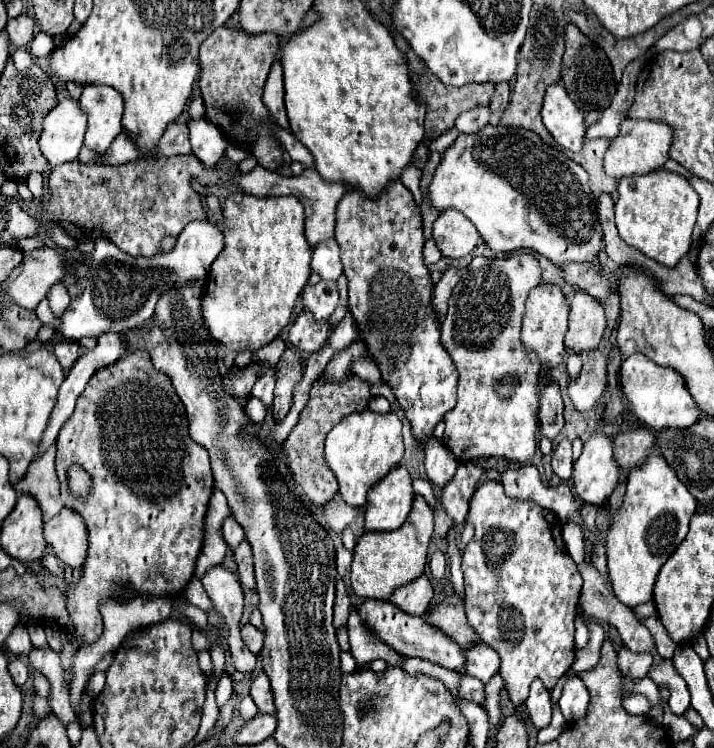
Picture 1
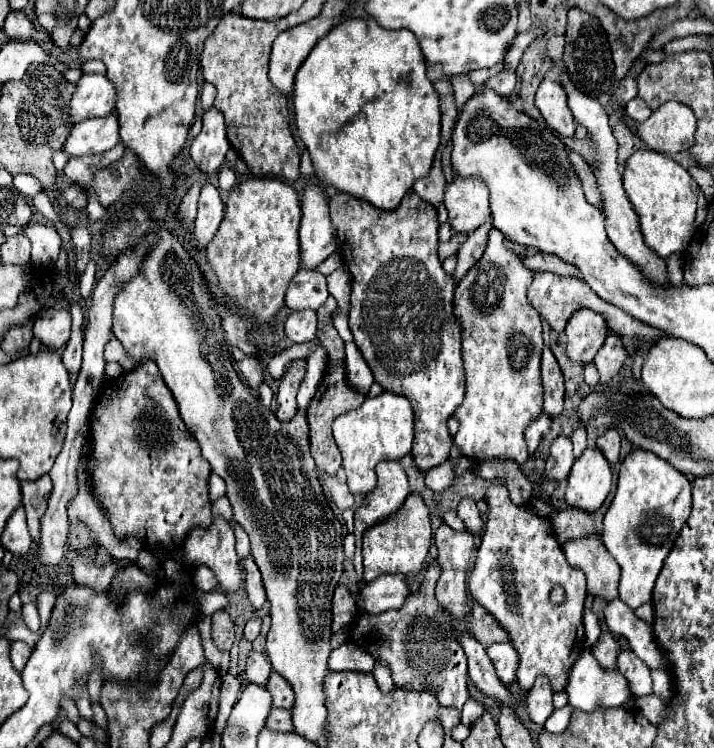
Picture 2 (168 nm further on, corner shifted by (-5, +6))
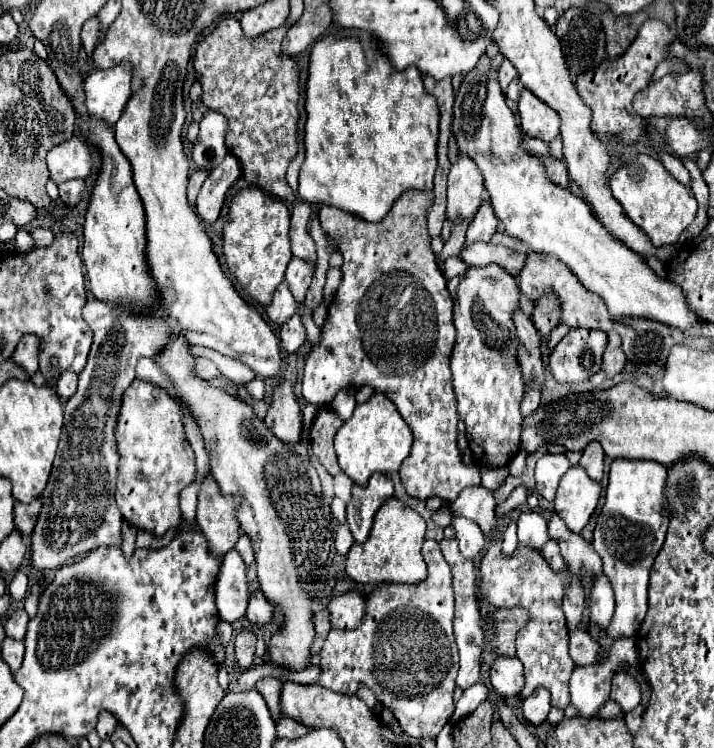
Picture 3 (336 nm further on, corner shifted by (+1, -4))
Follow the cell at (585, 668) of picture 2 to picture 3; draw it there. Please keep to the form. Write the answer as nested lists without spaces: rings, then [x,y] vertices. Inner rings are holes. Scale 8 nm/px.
[[[632,637],[618,639],[602,661],[574,669],[570,677],[570,697],[580,717],[594,719],[606,705],[610,699],[612,675],[622,663],[638,663],[636,643]]]

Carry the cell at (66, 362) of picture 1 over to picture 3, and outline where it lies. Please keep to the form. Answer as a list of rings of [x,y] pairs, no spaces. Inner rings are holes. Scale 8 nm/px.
[[[66,369],[56,381],[56,391],[62,399],[70,399],[74,395],[76,387],[78,387],[78,375],[72,369]]]

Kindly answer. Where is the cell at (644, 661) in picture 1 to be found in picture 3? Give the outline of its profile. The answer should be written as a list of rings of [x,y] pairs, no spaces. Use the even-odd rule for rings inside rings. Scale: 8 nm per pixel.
[[[618,671],[612,679],[612,695],[610,695],[612,701],[616,701],[624,713],[632,711],[634,707],[640,705],[640,699],[642,699],[642,693],[640,693],[640,685],[638,681],[626,673],[626,671]]]

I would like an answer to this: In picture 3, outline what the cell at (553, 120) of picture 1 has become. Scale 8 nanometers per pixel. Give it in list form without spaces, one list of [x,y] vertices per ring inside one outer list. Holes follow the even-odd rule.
[[[522,89],[522,95],[518,99],[518,111],[520,111],[520,127],[528,137],[554,141],[560,135],[558,113],[546,103],[542,103],[532,91]]]

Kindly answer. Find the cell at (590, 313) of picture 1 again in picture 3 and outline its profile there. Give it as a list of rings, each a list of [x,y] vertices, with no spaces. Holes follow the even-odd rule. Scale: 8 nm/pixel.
[[[574,329],[552,349],[550,369],[560,383],[580,383],[592,377],[602,363],[606,333]]]

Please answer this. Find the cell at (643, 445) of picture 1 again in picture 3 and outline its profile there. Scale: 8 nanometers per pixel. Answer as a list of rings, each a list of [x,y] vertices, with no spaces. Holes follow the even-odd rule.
[[[592,441],[586,445],[586,449],[582,451],[580,465],[588,471],[588,475],[594,481],[602,481],[602,477],[604,477],[604,451],[598,441]]]

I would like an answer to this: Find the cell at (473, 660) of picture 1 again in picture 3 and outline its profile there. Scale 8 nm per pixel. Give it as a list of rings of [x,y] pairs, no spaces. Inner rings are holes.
[[[496,657],[490,669],[490,683],[500,697],[518,695],[524,683],[520,659],[518,657]]]

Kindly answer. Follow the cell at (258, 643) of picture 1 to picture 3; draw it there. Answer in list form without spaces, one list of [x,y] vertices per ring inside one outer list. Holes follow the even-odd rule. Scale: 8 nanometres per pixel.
[[[242,631],[234,637],[234,651],[236,651],[236,661],[240,667],[250,667],[254,659],[254,645],[256,645],[256,635],[252,631]]]

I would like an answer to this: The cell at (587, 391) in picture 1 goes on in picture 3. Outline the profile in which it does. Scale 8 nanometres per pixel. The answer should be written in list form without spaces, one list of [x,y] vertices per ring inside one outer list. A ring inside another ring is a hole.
[[[610,333],[608,335],[608,347],[604,351],[604,357],[602,357],[602,373],[606,377],[614,377],[616,373],[622,371],[626,363],[626,355],[622,351],[622,341],[618,339],[618,335]]]

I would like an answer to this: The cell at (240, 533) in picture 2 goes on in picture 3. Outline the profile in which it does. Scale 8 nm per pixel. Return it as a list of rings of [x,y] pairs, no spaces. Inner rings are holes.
[[[234,549],[222,561],[220,575],[216,581],[216,607],[224,621],[232,623],[246,613],[246,599],[250,595],[246,583],[246,565],[242,555]]]

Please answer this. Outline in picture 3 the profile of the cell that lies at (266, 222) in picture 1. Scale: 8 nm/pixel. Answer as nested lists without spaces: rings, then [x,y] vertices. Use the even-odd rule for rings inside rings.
[[[246,187],[232,197],[228,207],[228,219],[222,231],[222,253],[228,271],[242,285],[246,295],[262,307],[270,305],[274,289],[278,287],[278,283],[284,281],[284,271],[292,257],[288,229],[290,211],[282,199],[258,187]]]

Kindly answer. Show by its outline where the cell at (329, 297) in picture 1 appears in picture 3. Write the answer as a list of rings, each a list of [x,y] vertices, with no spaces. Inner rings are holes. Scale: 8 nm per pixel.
[[[282,281],[276,291],[274,291],[274,297],[272,297],[272,303],[266,307],[266,315],[270,317],[270,321],[282,325],[286,323],[294,313],[298,313],[300,309],[300,303],[294,299],[292,291],[288,289],[288,285]]]

